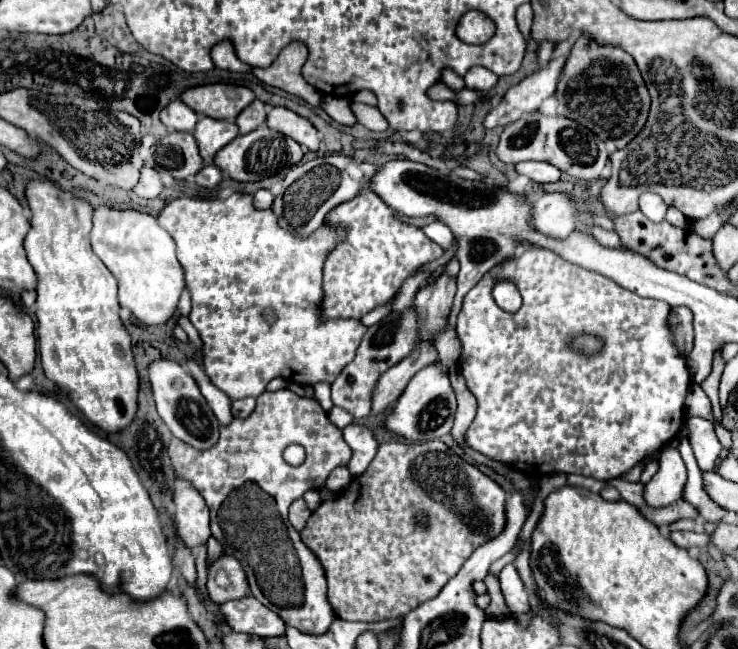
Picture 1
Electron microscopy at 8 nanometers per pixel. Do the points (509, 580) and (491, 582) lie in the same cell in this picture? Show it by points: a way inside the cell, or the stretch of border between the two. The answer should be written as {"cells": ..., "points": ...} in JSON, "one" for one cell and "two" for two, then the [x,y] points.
{"cells":"two","points":[[499,578],[499,584],[503,593],[503,598],[505,599],[508,609],[510,609],[510,611],[513,614]]}

